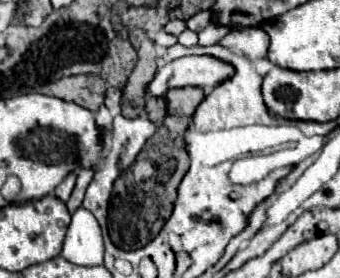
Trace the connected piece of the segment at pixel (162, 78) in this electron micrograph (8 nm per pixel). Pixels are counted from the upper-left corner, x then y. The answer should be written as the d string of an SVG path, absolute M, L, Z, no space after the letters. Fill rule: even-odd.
M185 56L163 64L149 82L145 96L163 98L171 88L195 86L205 94L231 76L231 66L211 56Z

